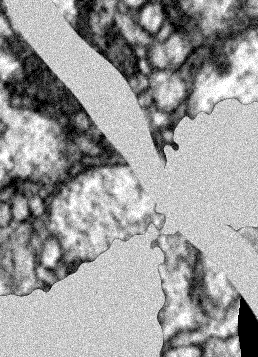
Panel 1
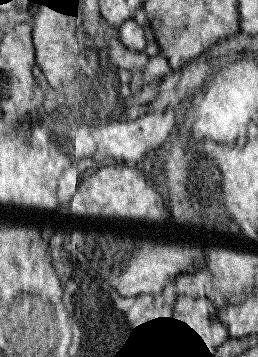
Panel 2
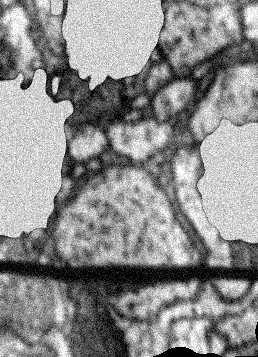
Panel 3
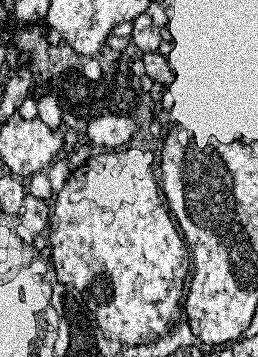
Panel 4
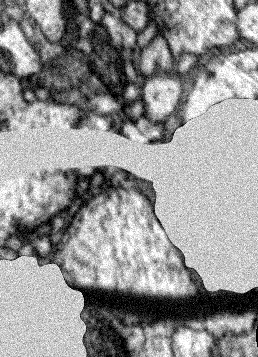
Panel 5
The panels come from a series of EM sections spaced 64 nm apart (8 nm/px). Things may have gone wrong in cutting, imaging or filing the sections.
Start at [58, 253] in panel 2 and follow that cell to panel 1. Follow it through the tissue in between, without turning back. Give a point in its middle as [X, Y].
[51, 254]

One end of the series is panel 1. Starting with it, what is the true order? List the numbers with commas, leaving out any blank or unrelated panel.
1, 5, 3, 2, 4

